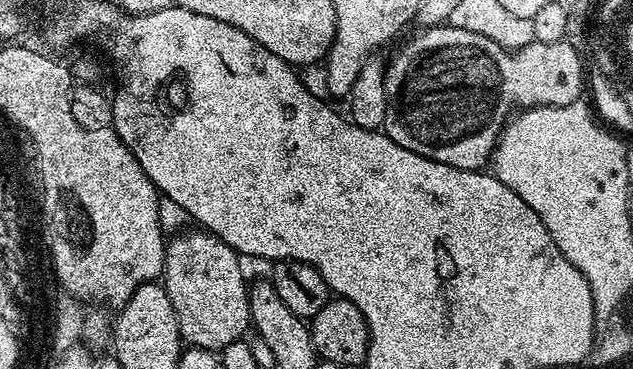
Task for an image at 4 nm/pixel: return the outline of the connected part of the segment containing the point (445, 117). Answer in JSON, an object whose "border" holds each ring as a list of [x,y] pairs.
{"border":[[[439,24],[423,29],[422,34],[415,36],[411,42],[406,42],[398,50],[398,55],[388,62],[386,72],[386,95],[388,96],[388,112],[384,132],[393,142],[400,144],[408,152],[416,152],[428,160],[436,160],[440,164],[448,164],[452,168],[461,170],[482,170],[491,161],[494,148],[498,144],[498,138],[502,135],[503,128],[510,121],[515,112],[531,106],[563,106],[579,101],[582,95],[582,82],[584,86],[584,74],[582,78],[583,59],[577,50],[569,45],[566,40],[560,42],[529,42],[527,46],[521,46],[518,50],[508,50],[505,46],[496,44],[488,36],[480,36],[476,32],[468,32],[464,28],[456,28],[449,24]]]}

